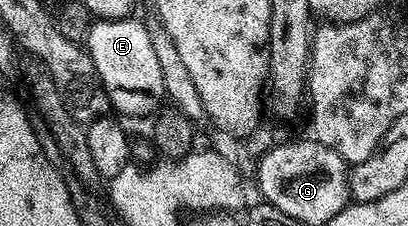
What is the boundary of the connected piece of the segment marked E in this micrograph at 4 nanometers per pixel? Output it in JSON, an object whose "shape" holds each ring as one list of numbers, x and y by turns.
{"shape":[[135,17,126,19,99,19,92,22,85,42,88,53,97,65,103,87,111,98,111,106,120,116,154,116,167,99,165,81,161,77,161,65,153,51,153,44,146,26]]}

